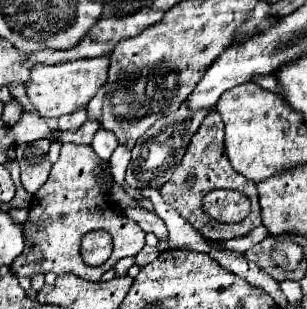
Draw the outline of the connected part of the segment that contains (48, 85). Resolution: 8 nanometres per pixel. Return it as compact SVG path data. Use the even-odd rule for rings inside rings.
M110 55L94 57L94 59L66 61L58 65L38 63L30 69L30 79L26 81L26 95L40 117L52 119L64 113L72 113L72 109L86 107L88 101L96 95L96 91L106 83L108 65L110 65Z

